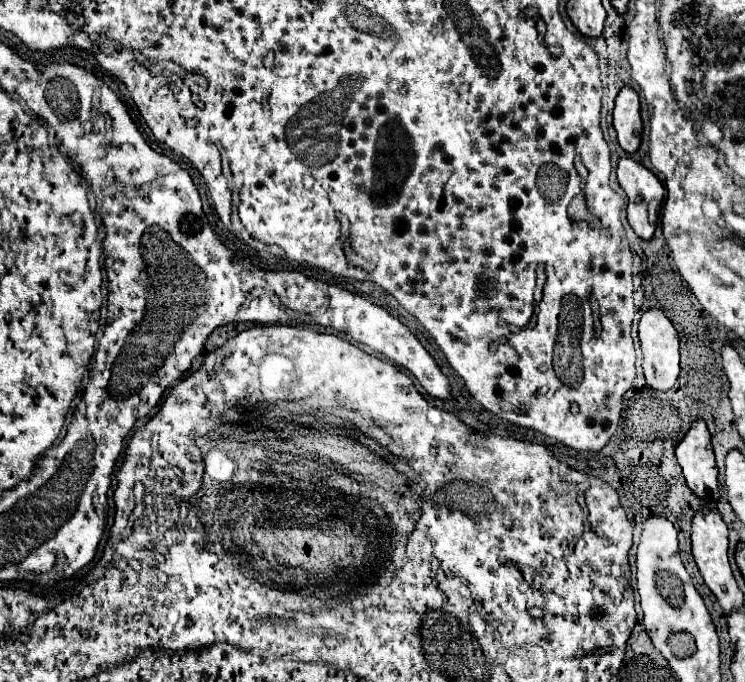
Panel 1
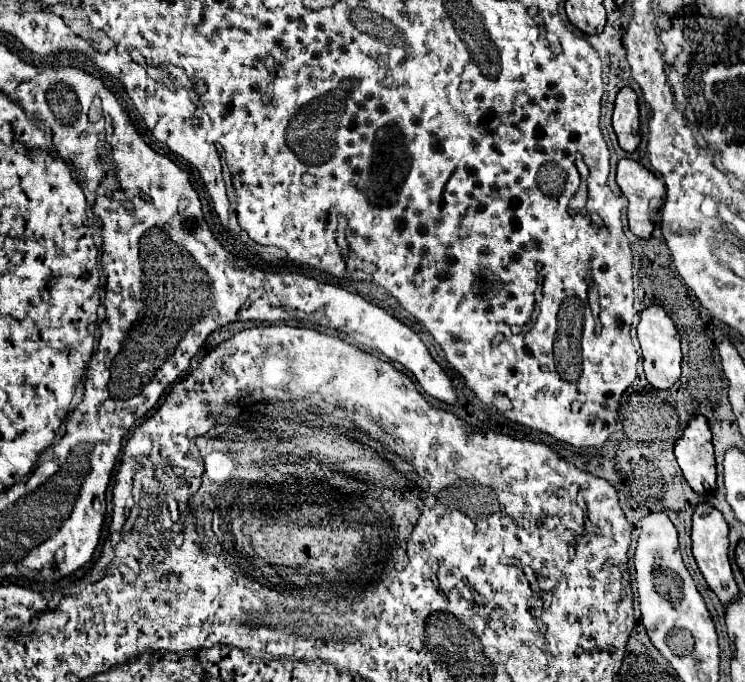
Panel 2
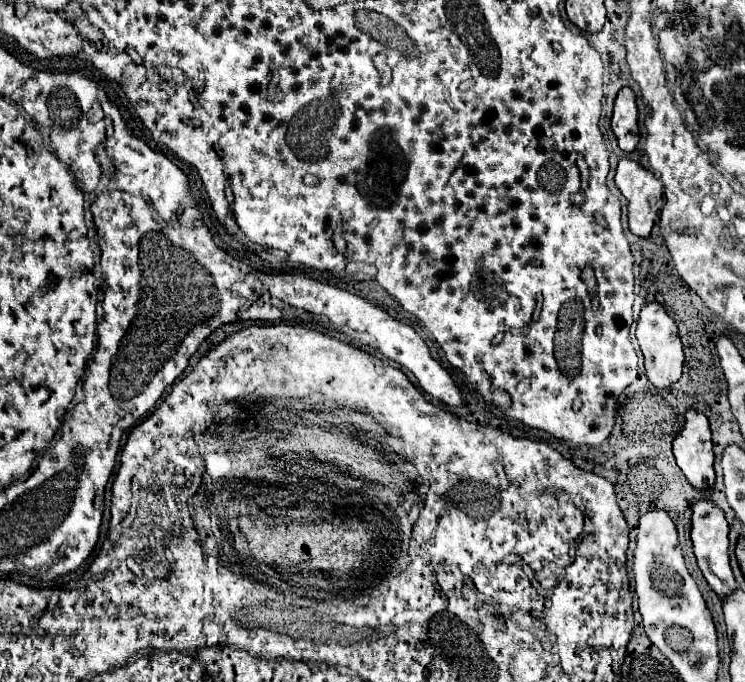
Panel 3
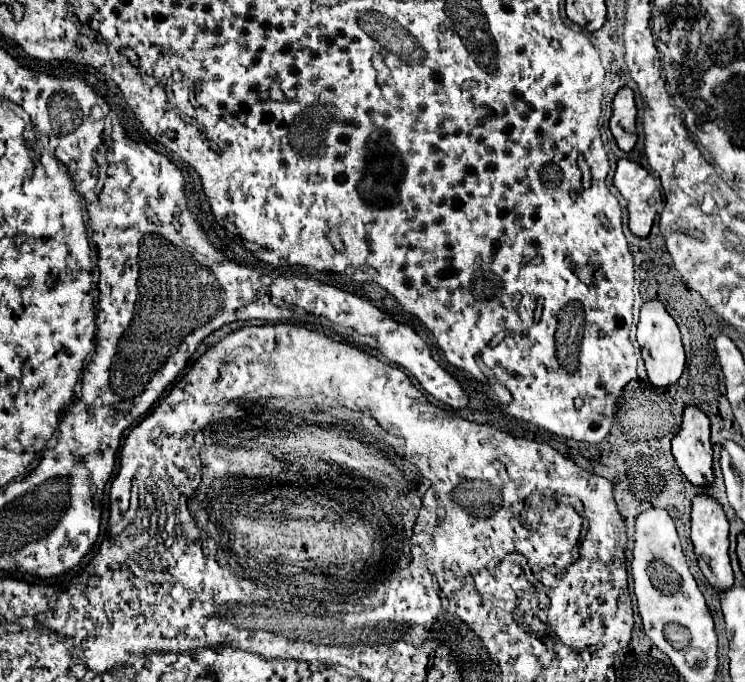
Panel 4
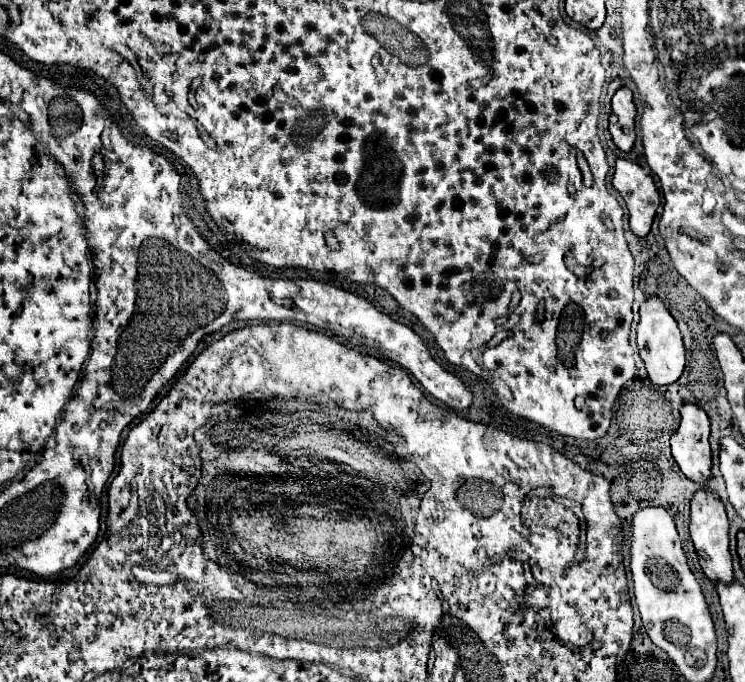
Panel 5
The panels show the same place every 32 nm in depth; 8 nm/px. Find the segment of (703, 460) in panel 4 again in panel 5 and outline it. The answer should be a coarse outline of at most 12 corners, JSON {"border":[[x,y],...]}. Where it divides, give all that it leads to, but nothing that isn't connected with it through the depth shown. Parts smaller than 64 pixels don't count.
{"border":[[684,404],[670,438],[682,474],[706,484],[712,478],[710,420]]}

